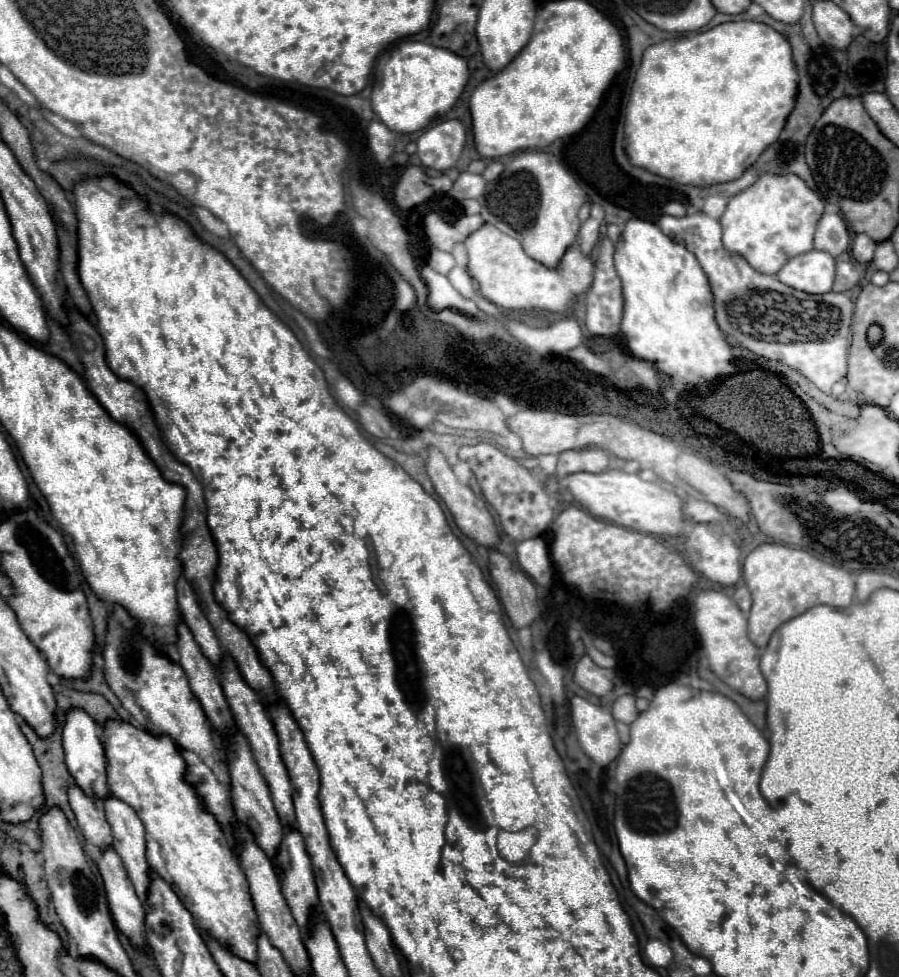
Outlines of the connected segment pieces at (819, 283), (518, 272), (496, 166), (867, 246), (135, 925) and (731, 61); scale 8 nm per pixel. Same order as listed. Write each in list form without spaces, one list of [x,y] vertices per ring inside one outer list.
[[[814,249],[814,251],[810,251],[810,255],[792,257],[778,271],[776,277],[782,283],[786,283],[788,287],[794,287],[798,291],[806,291],[806,293],[816,295],[816,293],[832,291],[834,275],[836,275],[834,257]]]
[[[484,223],[464,243],[468,249],[468,269],[478,281],[480,293],[494,305],[508,311],[542,309],[548,313],[568,315],[572,313],[580,295],[584,295],[594,281],[594,263],[578,249],[578,245],[566,249],[558,267],[550,269],[528,257],[518,239],[502,233],[490,223]]]
[[[490,161],[490,163],[486,165],[486,169],[484,169],[482,177],[484,177],[486,181],[494,181],[494,179],[502,173],[502,169],[504,169],[504,165],[502,165],[500,161]]]
[[[858,233],[854,237],[854,241],[852,241],[852,253],[854,253],[856,261],[860,261],[860,263],[872,261],[874,251],[876,251],[876,243],[870,237],[866,237],[866,233]]]
[[[112,847],[102,853],[98,861],[98,871],[104,879],[110,913],[114,917],[118,931],[128,937],[132,947],[140,951],[150,951],[150,947],[146,945],[146,935],[144,935],[146,909],[142,901],[138,899],[138,895],[134,893],[128,873],[122,867],[122,861]]]
[[[730,21],[730,23],[716,25],[702,33],[682,35],[674,41],[668,39],[668,41],[648,47],[644,51],[644,57],[642,57],[642,63],[638,69],[638,77],[634,81],[632,95],[630,95],[630,101],[626,107],[626,153],[630,157],[630,163],[638,165],[650,173],[656,173],[660,177],[684,183],[684,185],[714,185],[714,183],[726,183],[726,181],[738,179],[746,171],[748,157],[752,153],[760,155],[766,147],[770,147],[778,139],[780,131],[784,129],[784,123],[794,109],[794,101],[796,101],[796,93],[798,93],[796,79],[798,79],[798,71],[794,69],[792,49],[790,49],[790,43],[786,41],[786,37],[780,35],[778,31],[774,31],[772,27],[768,27],[764,23],[756,23],[756,21]]]

